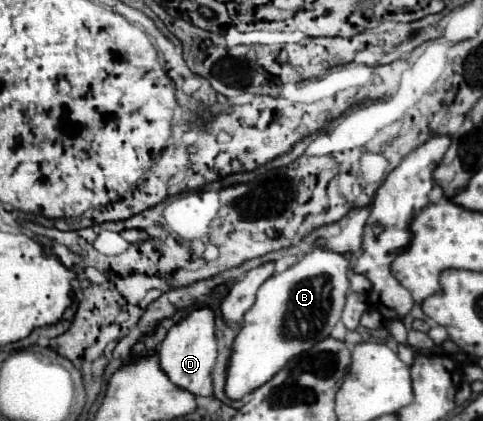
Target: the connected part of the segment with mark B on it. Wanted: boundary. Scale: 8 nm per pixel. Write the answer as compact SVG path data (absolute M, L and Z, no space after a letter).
M315 247L309 251L301 261L297 261L293 267L285 269L283 273L277 273L269 277L261 289L257 291L255 305L245 313L245 323L241 331L237 333L233 355L229 359L229 375L225 393L229 399L241 399L249 391L261 387L267 383L277 371L283 369L283 365L293 359L295 355L309 351L317 341L329 337L335 323L341 319L341 311L345 307L345 297L349 293L349 265L351 265L351 253L337 253L329 247Z

